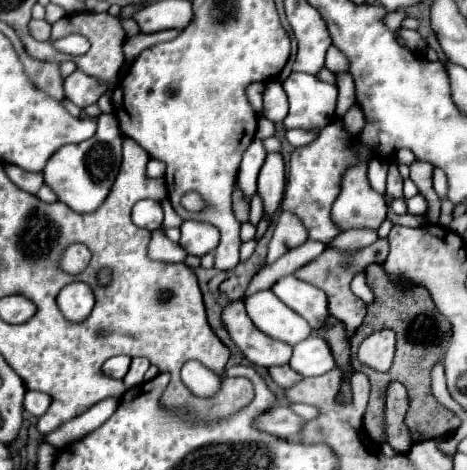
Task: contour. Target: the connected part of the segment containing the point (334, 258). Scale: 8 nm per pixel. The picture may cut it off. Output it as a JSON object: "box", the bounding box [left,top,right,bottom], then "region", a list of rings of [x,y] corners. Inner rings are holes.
{"box":[296,238,388,330],"region":[[[378,238],[374,244],[370,244],[366,248],[360,248],[356,252],[340,252],[336,248],[326,248],[316,260],[312,260],[306,266],[302,266],[296,272],[296,276],[302,278],[302,280],[306,280],[306,282],[310,282],[310,284],[314,284],[316,288],[324,290],[326,296],[328,296],[330,314],[334,318],[338,318],[340,322],[344,322],[346,330],[356,330],[362,324],[364,316],[366,316],[366,304],[358,296],[352,294],[350,282],[352,282],[352,278],[354,278],[356,272],[364,272],[366,266],[374,264],[374,262],[382,264],[386,260],[386,256],[388,256],[388,240],[386,238]]]}

